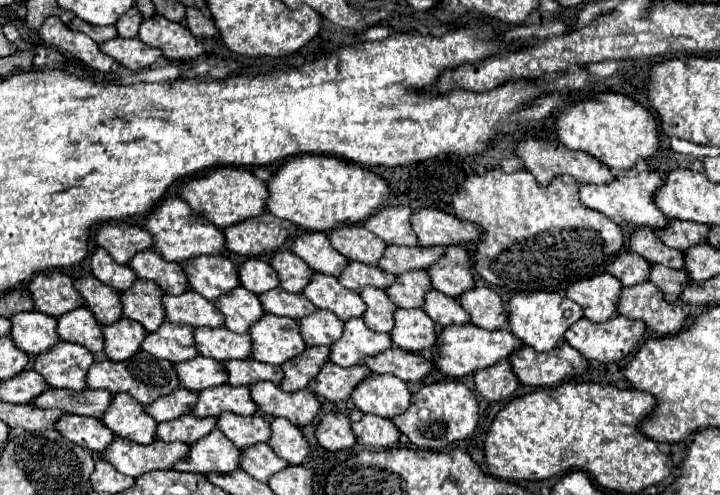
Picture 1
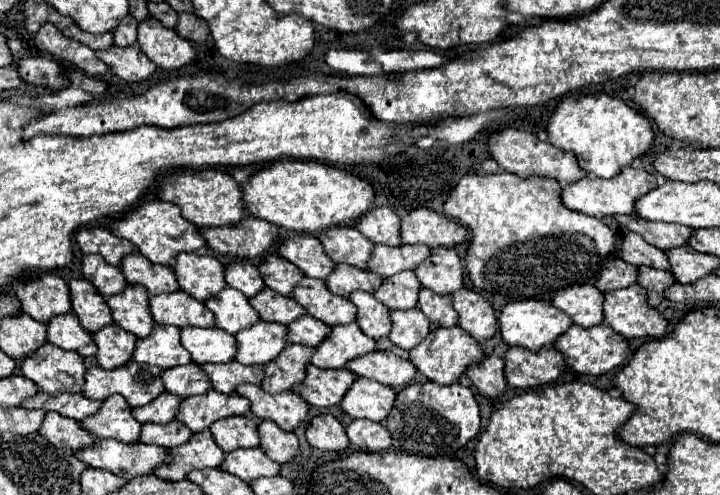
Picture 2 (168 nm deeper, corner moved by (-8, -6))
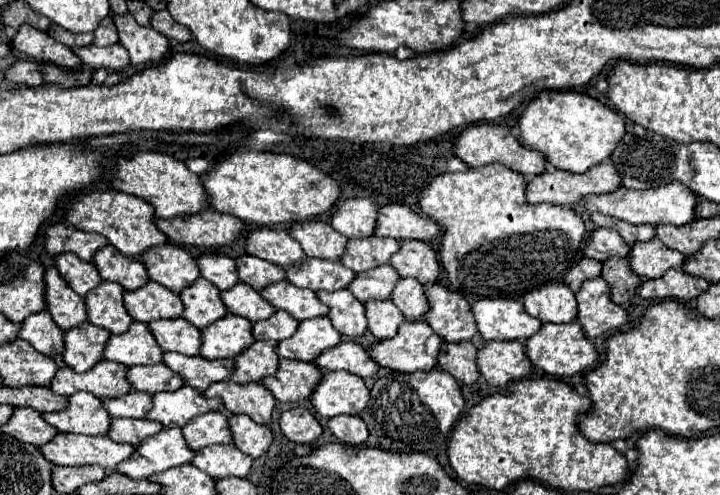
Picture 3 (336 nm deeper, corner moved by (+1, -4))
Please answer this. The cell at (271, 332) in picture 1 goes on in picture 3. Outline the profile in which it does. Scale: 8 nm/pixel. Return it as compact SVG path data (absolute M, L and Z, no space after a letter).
M228 312L224 318L202 330L200 356L236 358L242 350L250 348L252 344L254 344L252 322Z

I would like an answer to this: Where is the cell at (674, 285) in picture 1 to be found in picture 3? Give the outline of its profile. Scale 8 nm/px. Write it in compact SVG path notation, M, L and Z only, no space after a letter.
M610 258L604 262L602 278L612 288L612 300L616 304L626 304L636 294L638 286L644 282L632 268L628 258Z

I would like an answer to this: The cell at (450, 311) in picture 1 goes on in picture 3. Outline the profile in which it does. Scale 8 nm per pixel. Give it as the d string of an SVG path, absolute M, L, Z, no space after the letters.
M402 278L392 294L392 302L400 308L406 320L424 320L430 304L424 294L424 286L414 278Z

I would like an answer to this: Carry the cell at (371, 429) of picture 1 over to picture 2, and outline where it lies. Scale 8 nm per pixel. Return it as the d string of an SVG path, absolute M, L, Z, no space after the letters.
M353 420L345 432L349 442L361 450L381 452L391 446L391 434L387 434L387 428L373 420Z

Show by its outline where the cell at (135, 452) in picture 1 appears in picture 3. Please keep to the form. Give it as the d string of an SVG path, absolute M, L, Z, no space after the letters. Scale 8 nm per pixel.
M56 434L56 438L40 446L42 454L58 466L88 466L98 464L108 472L128 460L134 454L134 446L118 444L108 436L84 436L84 434Z

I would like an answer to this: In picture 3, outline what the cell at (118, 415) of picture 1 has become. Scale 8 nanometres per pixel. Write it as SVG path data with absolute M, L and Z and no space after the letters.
M76 392L74 396L68 398L68 408L62 412L54 412L54 414L44 414L44 420L50 422L54 428L88 428L88 430L60 430L60 432L86 432L90 436L106 436L106 432L110 432L110 424L112 418L106 412L106 408L102 406L100 398L94 398L90 392Z

